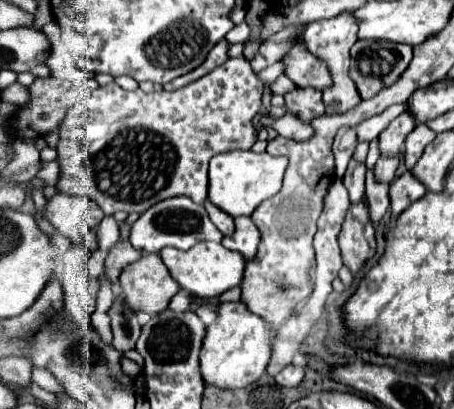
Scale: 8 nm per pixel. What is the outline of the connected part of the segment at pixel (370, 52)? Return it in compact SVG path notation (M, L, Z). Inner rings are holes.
M359 39L353 47L351 47L351 63L349 63L349 77L353 79L361 99L371 99L373 95L377 95L377 91L381 91L383 87L393 85L401 73L409 67L413 57L413 47L409 45L399 45L399 43L389 43L389 41L381 41L381 39Z

